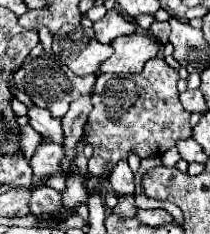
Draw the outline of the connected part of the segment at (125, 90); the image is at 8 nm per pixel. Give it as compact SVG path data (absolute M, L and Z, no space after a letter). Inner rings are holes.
M155 57L145 63L145 69L137 75L97 75L91 91L93 111L87 121L87 141L93 145L89 159L91 177L113 171L119 159L127 159L133 151L139 157L165 153L175 147L177 141L191 137L189 113L183 111L177 91L179 73L163 59Z

